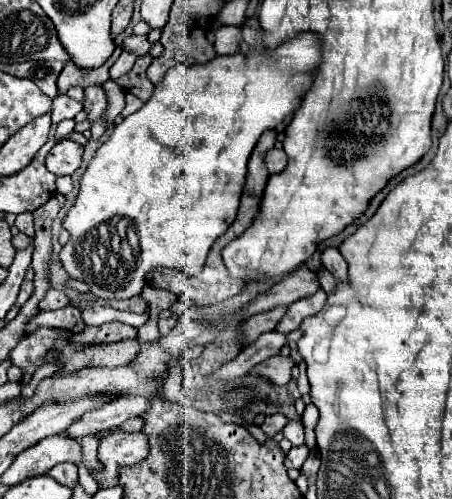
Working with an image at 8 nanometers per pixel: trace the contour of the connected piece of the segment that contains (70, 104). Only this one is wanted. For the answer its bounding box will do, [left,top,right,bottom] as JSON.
[51,94,83,128]

